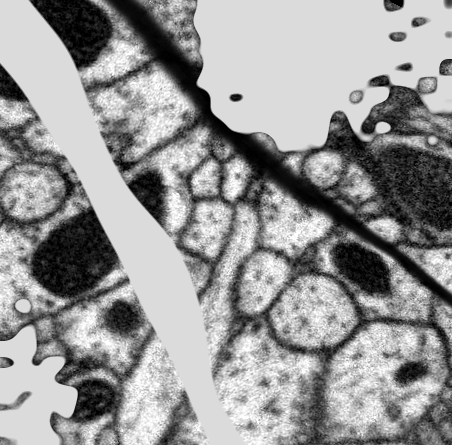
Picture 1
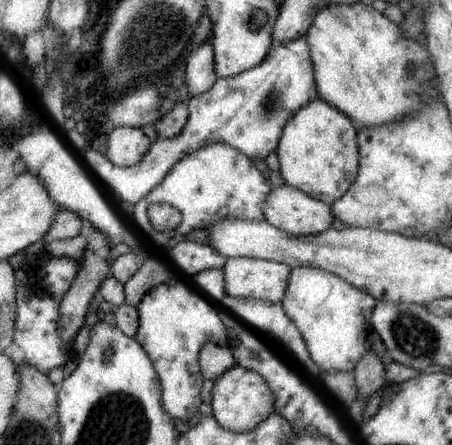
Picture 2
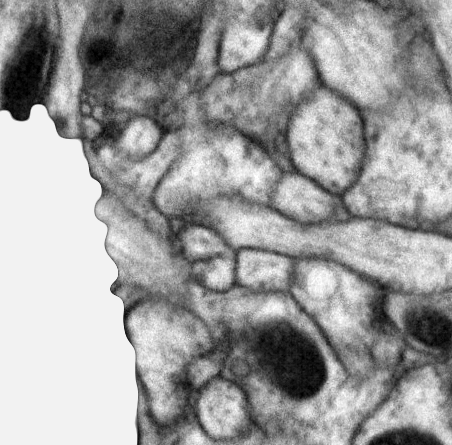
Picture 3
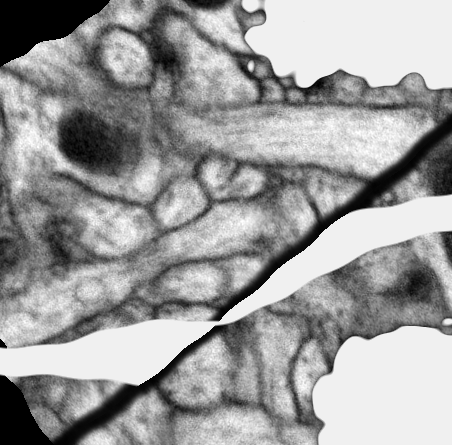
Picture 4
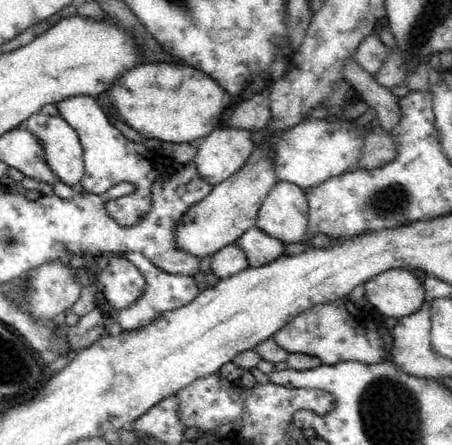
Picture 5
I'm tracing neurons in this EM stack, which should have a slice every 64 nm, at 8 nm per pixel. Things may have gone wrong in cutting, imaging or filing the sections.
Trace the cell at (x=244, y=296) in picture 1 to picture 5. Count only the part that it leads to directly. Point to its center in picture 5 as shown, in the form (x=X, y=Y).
(x=221, y=154)

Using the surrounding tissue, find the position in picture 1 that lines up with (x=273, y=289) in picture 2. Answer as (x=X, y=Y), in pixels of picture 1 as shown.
(x=194, y=238)

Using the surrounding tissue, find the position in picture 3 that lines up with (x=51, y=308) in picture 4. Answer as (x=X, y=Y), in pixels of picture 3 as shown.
(x=424, y=259)

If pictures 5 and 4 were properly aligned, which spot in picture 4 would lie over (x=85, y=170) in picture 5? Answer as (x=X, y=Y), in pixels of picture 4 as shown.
(x=302, y=342)

